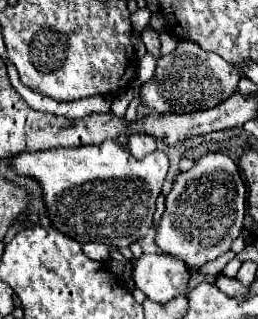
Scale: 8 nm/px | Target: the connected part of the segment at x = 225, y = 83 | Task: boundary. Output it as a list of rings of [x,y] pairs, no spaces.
[[[178,40],[178,46],[168,56],[162,56],[156,64],[154,76],[140,88],[140,104],[148,106],[154,114],[190,114],[206,108],[214,108],[236,92],[242,74],[234,64],[226,62],[214,52],[206,52],[194,42]]]

